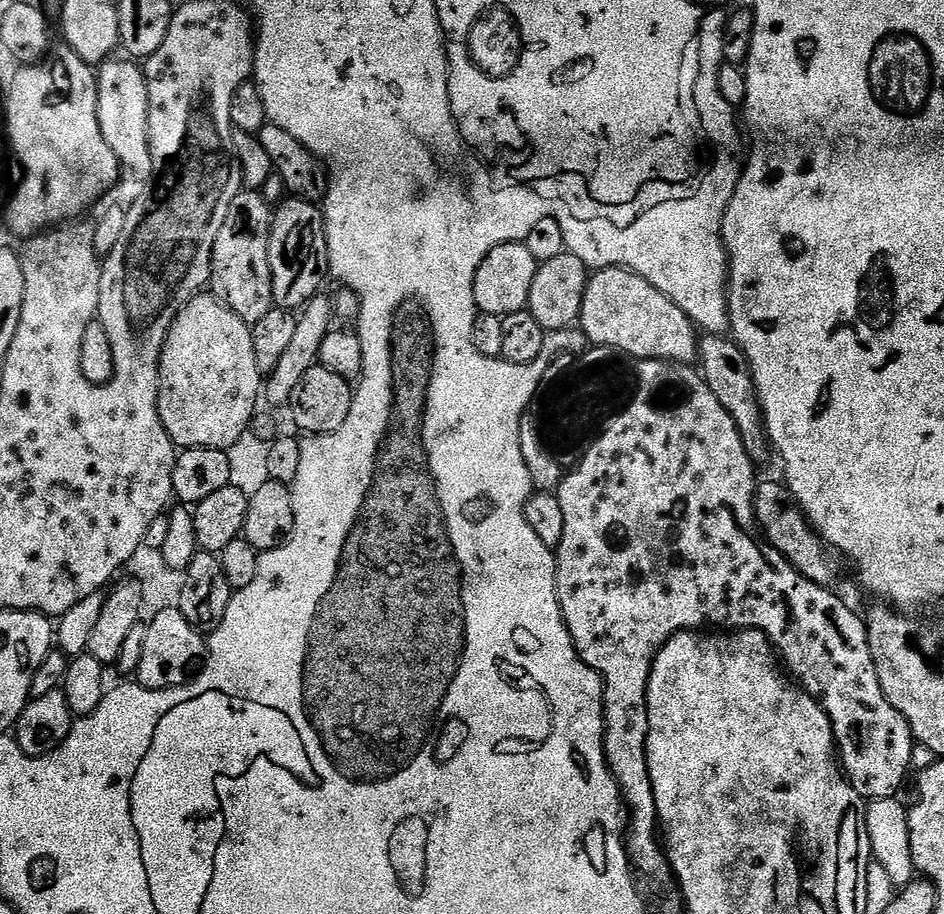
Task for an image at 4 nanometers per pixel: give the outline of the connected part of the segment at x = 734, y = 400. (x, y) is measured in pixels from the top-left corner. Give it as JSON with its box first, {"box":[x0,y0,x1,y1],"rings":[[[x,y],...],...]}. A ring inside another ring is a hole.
{"box":[698,335,770,462],"rings":[[[701,335],[698,340],[698,364],[710,390],[714,390],[714,398],[718,398],[718,402],[722,402],[722,406],[726,406],[726,410],[734,418],[748,457],[753,462],[766,459],[768,452],[770,456],[770,441],[764,426],[764,413],[760,410],[760,399],[756,397],[752,371],[742,349],[727,335]]]}

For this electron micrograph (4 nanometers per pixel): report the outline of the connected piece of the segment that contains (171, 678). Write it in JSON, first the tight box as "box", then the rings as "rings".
{"box":[138,606,206,690],"rings":[[[176,606],[157,611],[151,618],[153,620],[144,628],[144,641],[138,661],[139,684],[143,688],[154,690],[177,688],[187,684],[195,677],[206,656],[206,640],[201,629],[194,627]]]}

